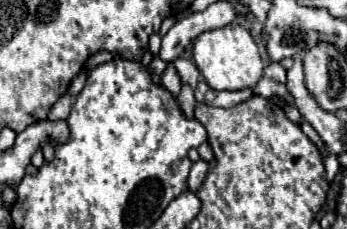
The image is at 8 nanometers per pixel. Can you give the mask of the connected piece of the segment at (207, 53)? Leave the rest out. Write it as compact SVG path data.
M232 22L224 28L208 30L202 32L194 40L194 62L198 70L202 72L204 80L208 82L210 88L216 90L244 90L244 88L254 88L258 80L262 78L262 68L264 62L258 52L258 44L252 38L250 30L240 26L238 22Z

